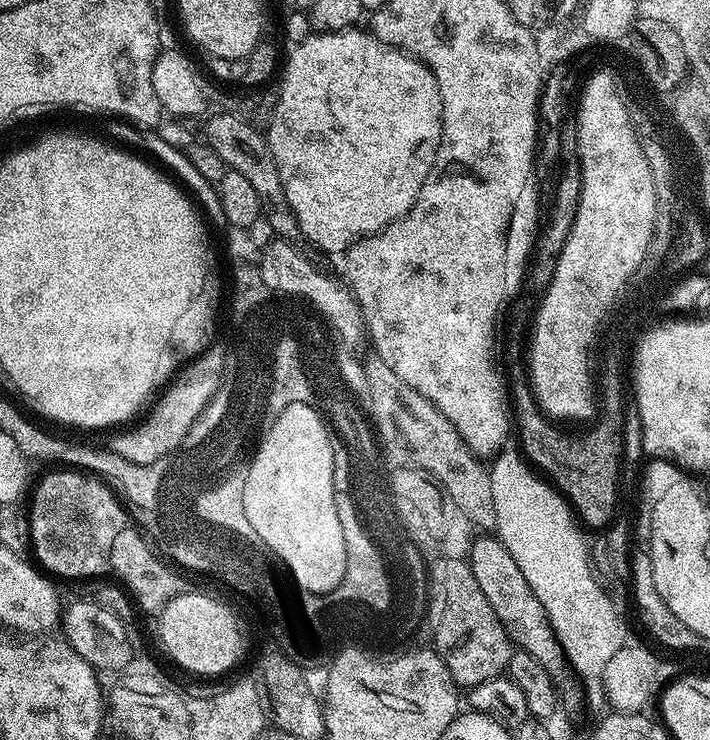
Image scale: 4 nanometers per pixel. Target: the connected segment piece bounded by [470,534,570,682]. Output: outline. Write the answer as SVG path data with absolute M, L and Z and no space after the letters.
M480 534L480 537L477 535L473 539L470 563L482 594L486 594L486 602L490 602L494 614L498 614L498 622L502 622L513 645L519 651L538 658L538 662L546 666L553 680L563 682L570 676L570 672L566 667L562 646L554 634L542 602L538 602L534 590L530 590L530 582L526 582L522 570L518 570L518 562L514 562L510 550L506 550L506 546L495 535Z

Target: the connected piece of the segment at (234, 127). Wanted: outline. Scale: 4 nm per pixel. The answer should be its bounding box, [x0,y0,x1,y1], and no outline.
[205,112,299,241]

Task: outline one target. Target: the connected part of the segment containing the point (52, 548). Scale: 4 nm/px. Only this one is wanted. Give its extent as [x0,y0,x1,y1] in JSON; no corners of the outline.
[26,470,134,580]

